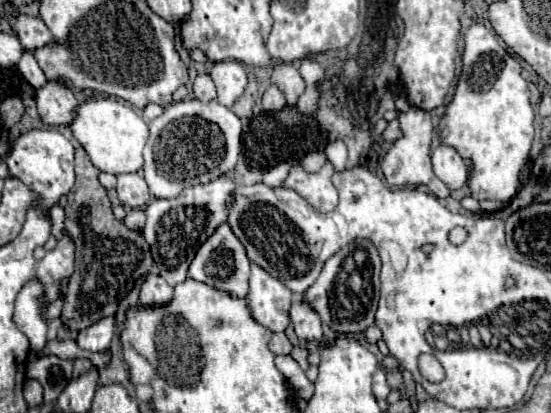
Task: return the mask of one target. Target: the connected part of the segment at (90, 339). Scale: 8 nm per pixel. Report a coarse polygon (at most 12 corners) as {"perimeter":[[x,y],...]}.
{"perimeter":[[114,318],[84,328],[76,344],[104,352],[114,336]]}

